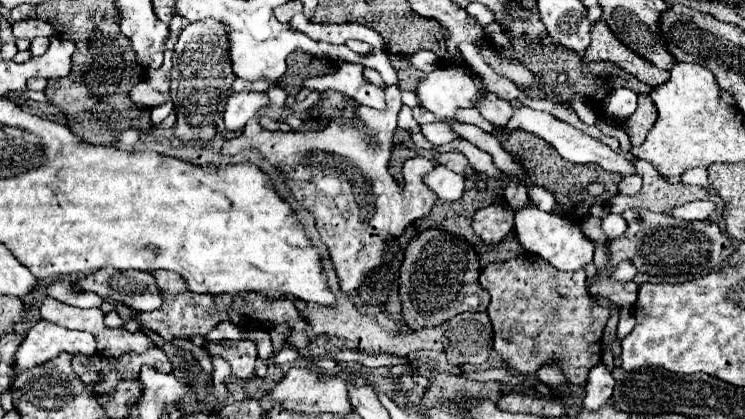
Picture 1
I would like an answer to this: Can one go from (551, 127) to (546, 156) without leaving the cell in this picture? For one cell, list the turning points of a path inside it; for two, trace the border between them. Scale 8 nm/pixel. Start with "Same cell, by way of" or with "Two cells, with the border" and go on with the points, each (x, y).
Two cells, with the border (507, 135), (511, 133), (511, 130), (526, 130), (547, 141), (569, 162), (579, 164), (593, 163), (607, 172), (620, 174), (622, 177)

